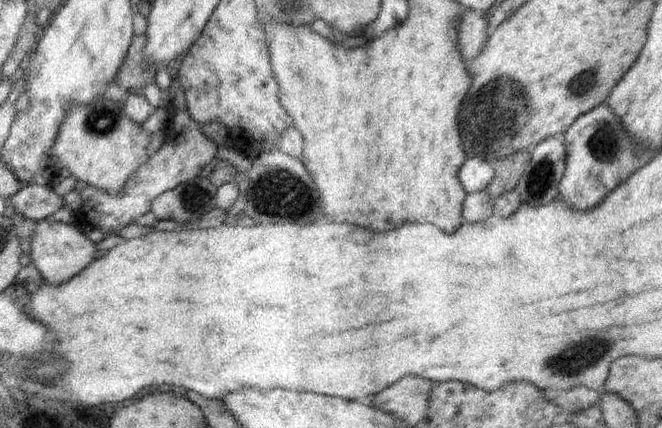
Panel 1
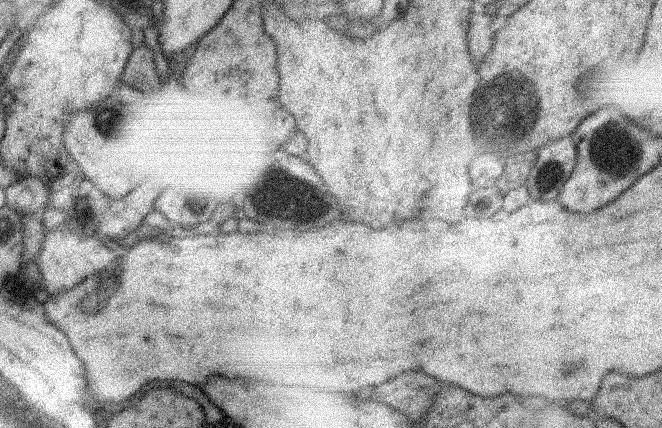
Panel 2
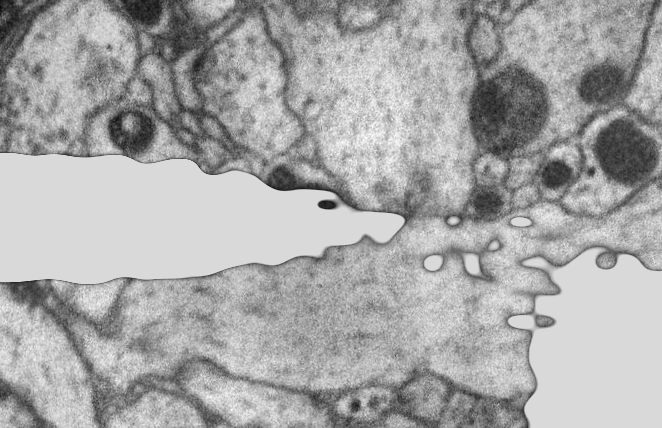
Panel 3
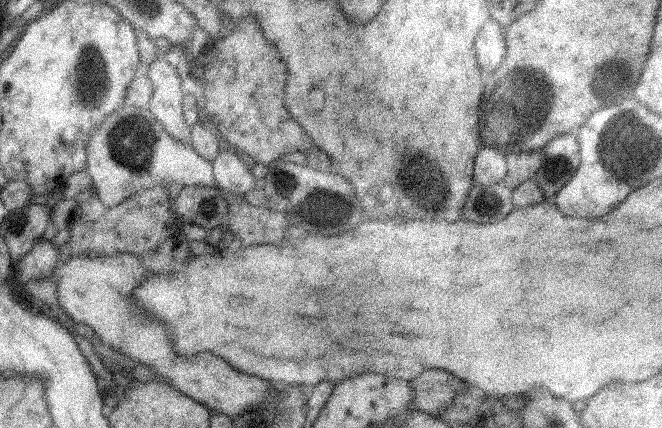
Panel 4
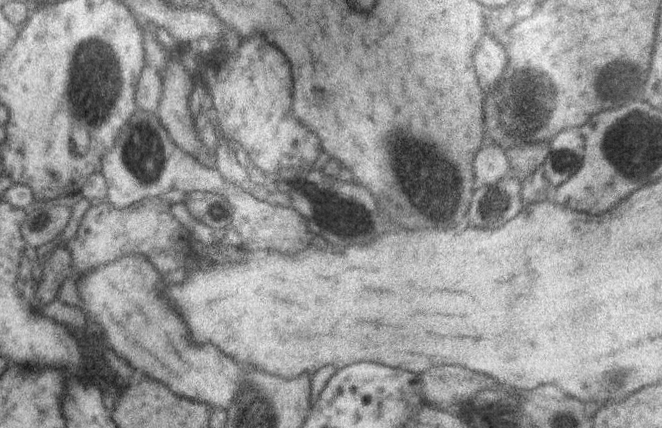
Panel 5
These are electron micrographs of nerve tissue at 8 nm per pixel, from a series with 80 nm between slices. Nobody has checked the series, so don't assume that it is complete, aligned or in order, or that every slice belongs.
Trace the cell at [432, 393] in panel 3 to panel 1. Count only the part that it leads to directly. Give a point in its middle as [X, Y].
[409, 398]

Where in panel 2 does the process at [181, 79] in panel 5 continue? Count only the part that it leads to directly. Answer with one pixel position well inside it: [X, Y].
[140, 72]

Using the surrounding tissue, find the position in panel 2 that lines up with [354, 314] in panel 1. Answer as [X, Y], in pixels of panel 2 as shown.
[349, 312]

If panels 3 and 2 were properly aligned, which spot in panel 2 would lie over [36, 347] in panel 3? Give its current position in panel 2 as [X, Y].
[37, 348]

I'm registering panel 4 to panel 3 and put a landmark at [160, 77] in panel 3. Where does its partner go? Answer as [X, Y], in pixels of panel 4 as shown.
[154, 78]

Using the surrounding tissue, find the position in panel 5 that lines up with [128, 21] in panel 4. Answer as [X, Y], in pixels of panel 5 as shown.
[131, 16]

